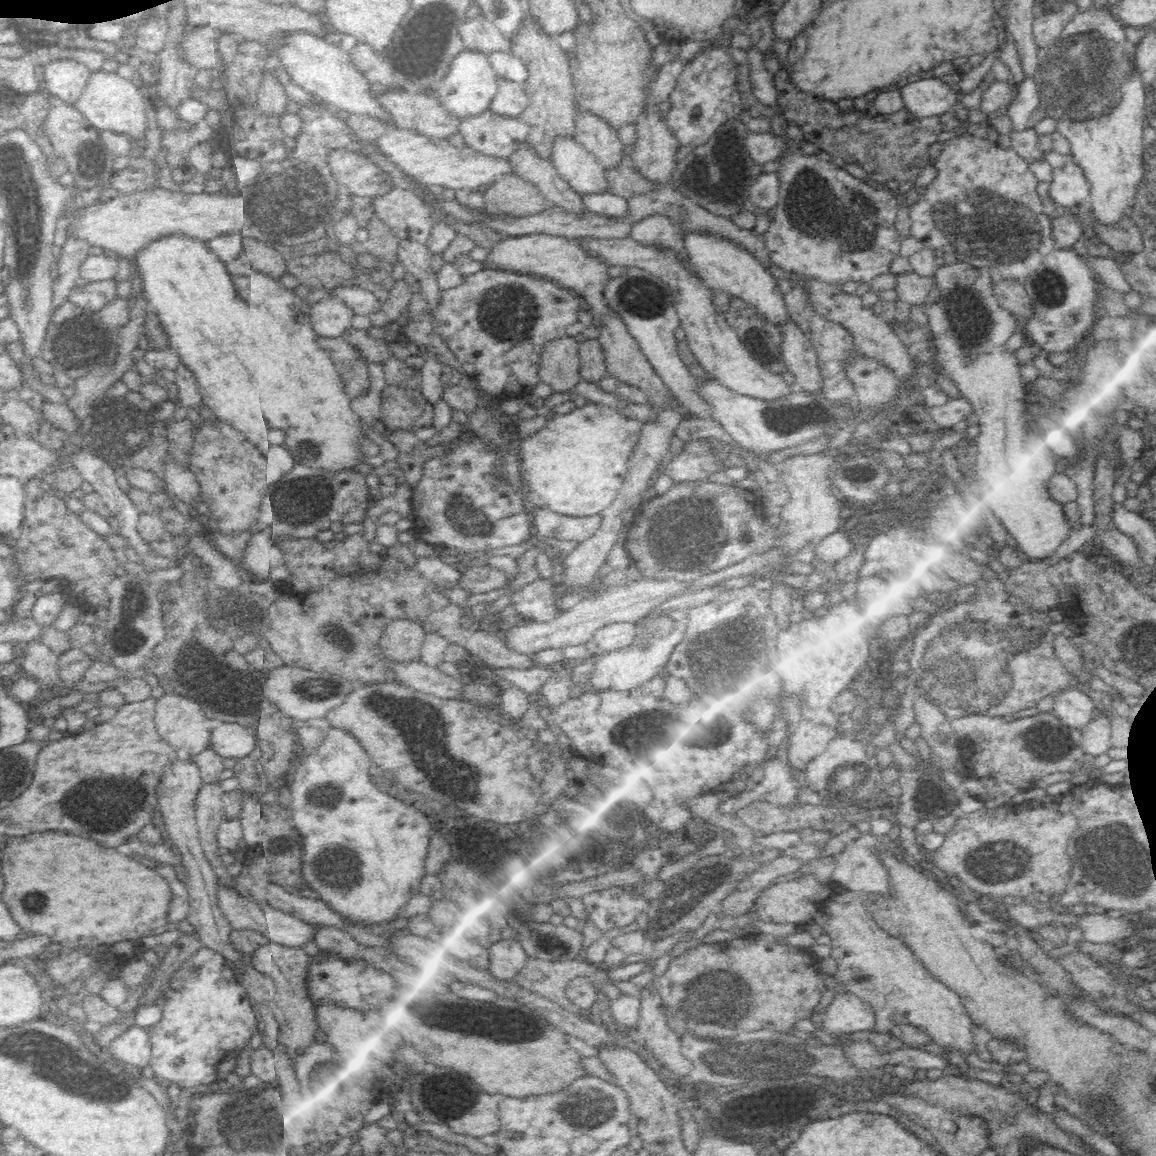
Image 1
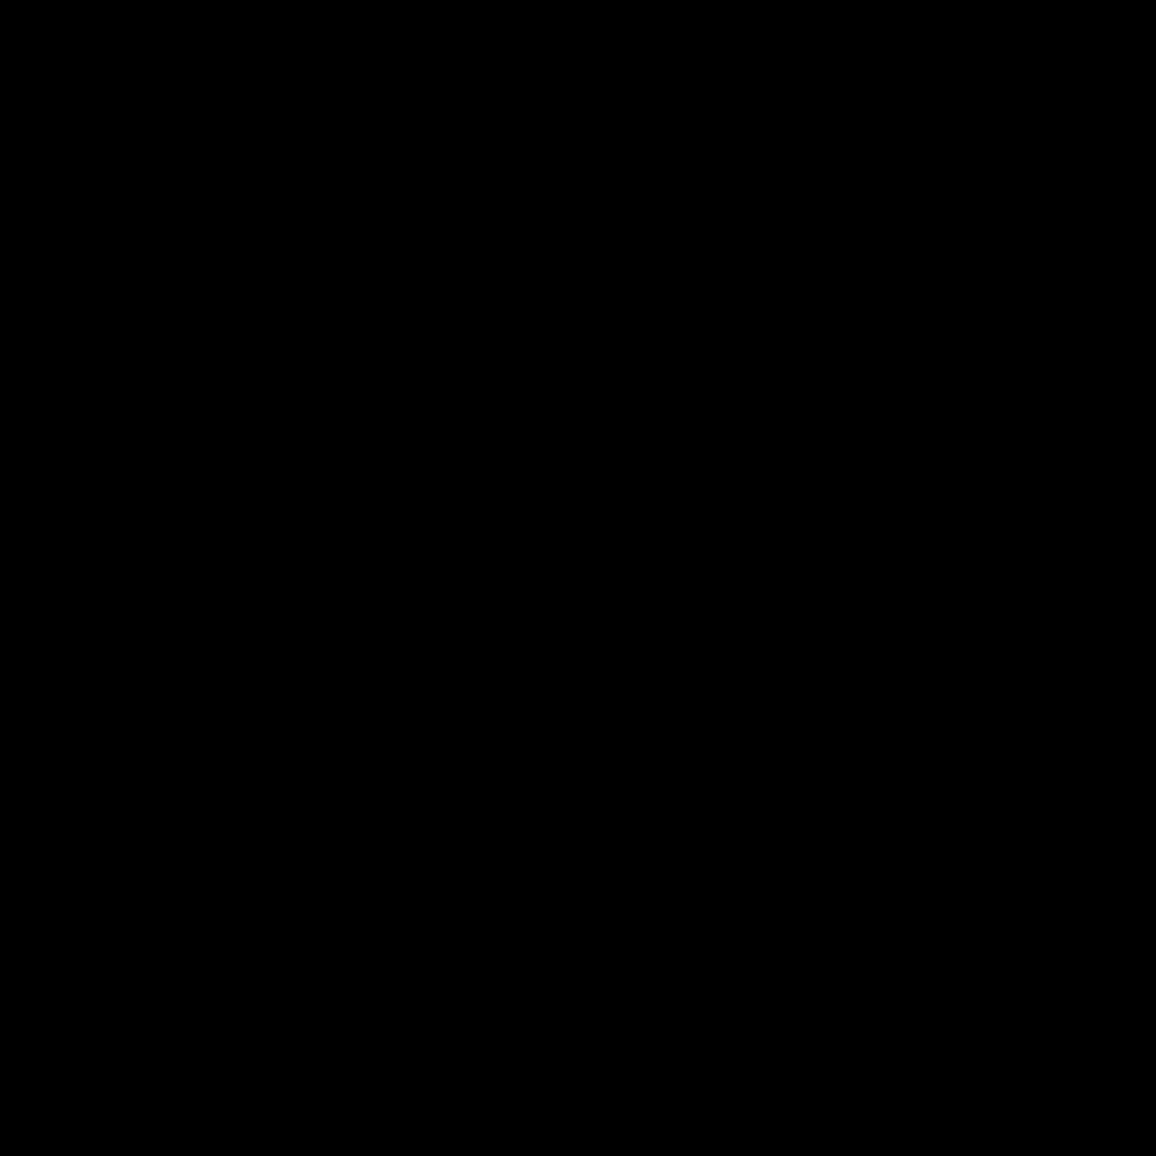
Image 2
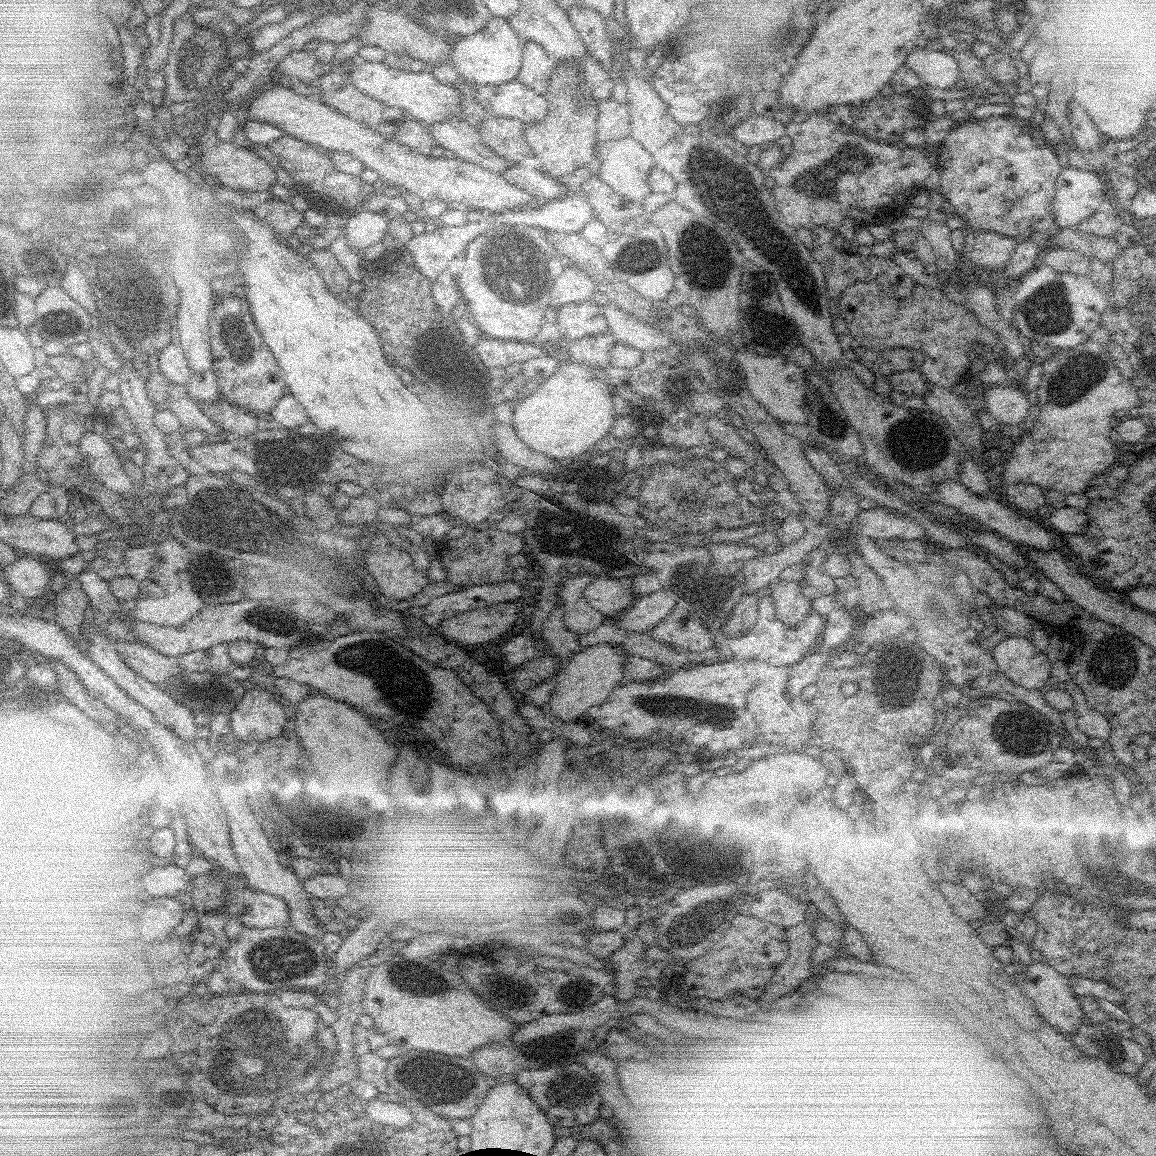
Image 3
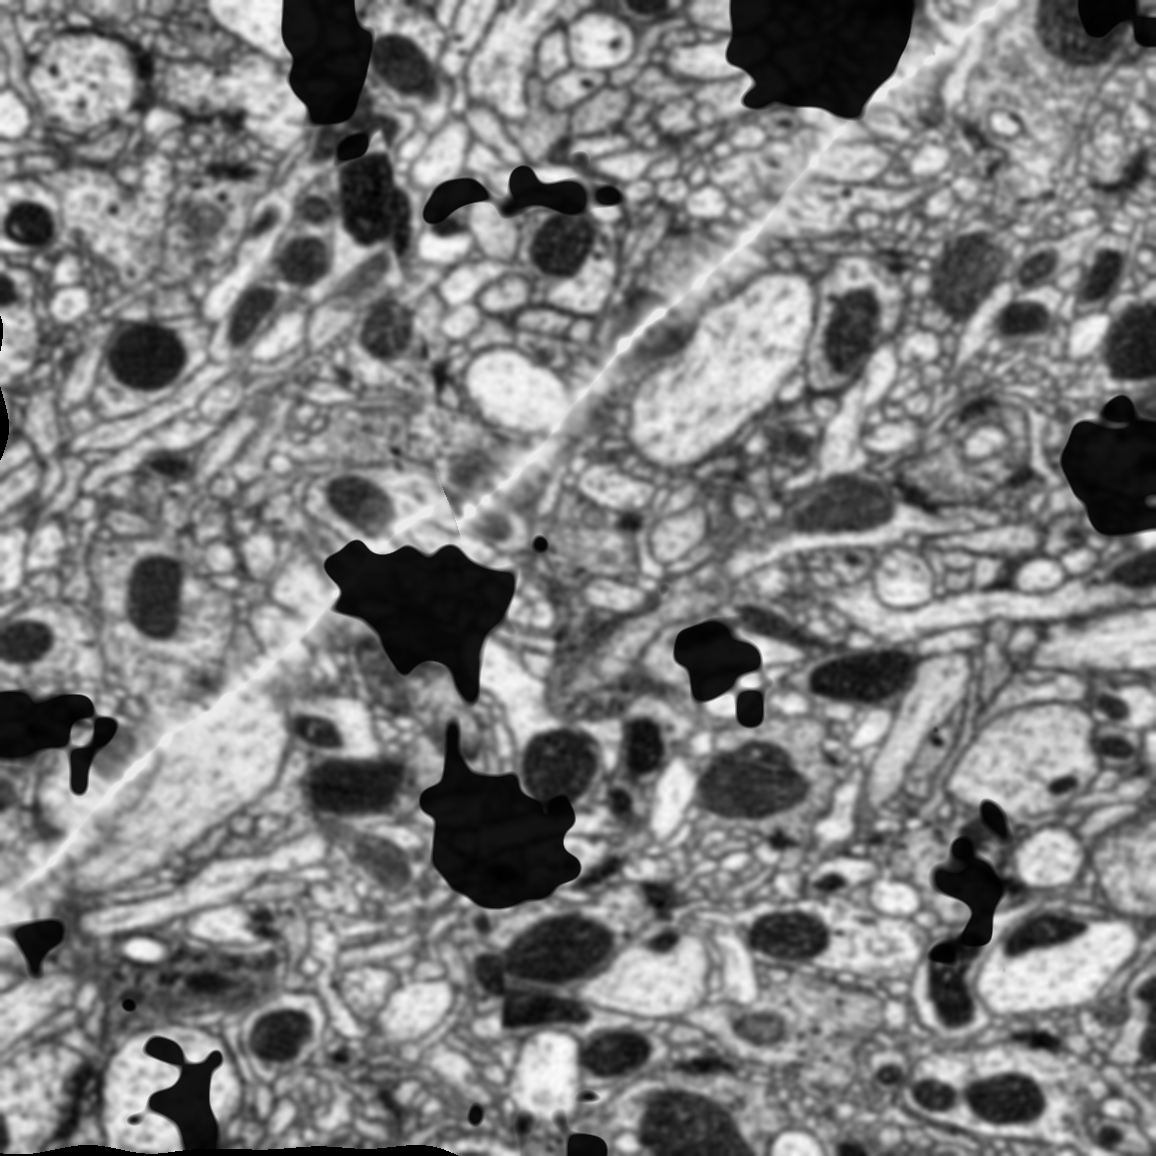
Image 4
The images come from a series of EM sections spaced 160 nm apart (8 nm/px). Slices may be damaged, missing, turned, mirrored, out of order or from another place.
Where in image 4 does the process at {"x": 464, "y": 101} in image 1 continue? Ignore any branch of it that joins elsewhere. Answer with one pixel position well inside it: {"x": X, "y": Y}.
{"x": 597, "y": 42}

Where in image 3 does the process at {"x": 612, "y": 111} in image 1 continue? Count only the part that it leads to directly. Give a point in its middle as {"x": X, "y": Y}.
{"x": 656, "y": 8}

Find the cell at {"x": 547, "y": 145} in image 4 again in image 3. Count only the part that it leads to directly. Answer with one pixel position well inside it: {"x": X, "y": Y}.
{"x": 566, "y": 138}

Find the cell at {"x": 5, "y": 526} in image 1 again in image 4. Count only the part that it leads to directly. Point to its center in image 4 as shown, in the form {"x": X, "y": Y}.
{"x": 1086, "y": 332}

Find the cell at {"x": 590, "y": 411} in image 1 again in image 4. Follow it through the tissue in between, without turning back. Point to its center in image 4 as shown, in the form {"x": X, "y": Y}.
{"x": 510, "y": 392}

